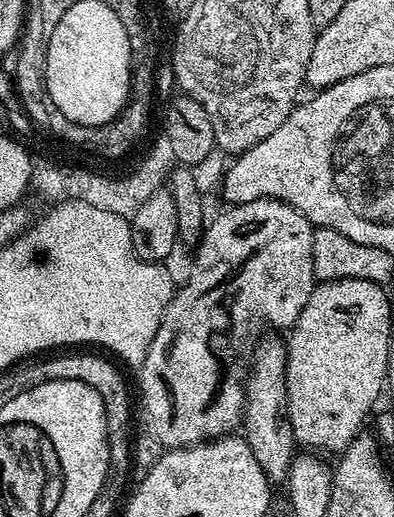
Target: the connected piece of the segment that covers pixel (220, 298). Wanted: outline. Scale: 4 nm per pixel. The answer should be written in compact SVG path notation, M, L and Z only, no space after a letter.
M260 197L225 210L209 223L208 231L203 232L198 243L200 251L198 249L194 255L192 274L175 290L150 343L150 351L138 366L140 393L144 396L144 409L152 424L151 436L165 450L184 449L188 445L212 441L215 437L229 436L235 430L232 428L241 424L246 385L241 378L239 381L232 377L231 371L224 366L223 355L216 353L215 345L222 344L231 329L236 337L256 333L260 325L269 325L272 331L291 330L318 284L312 262L314 226L292 205Z

